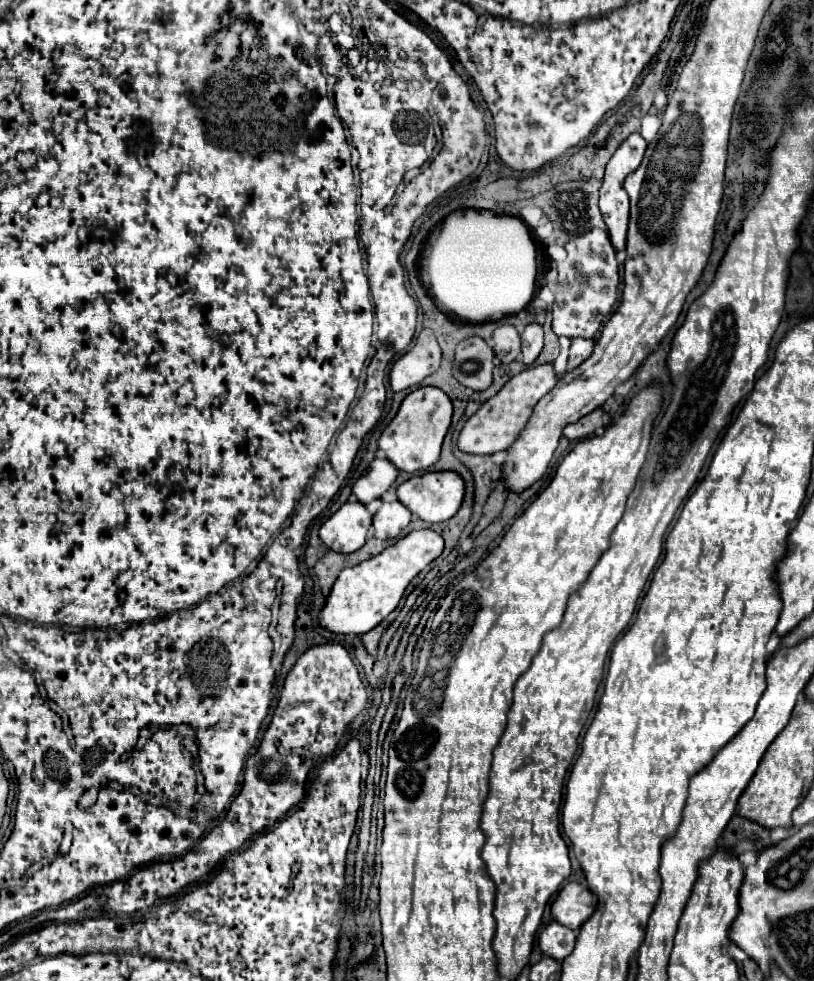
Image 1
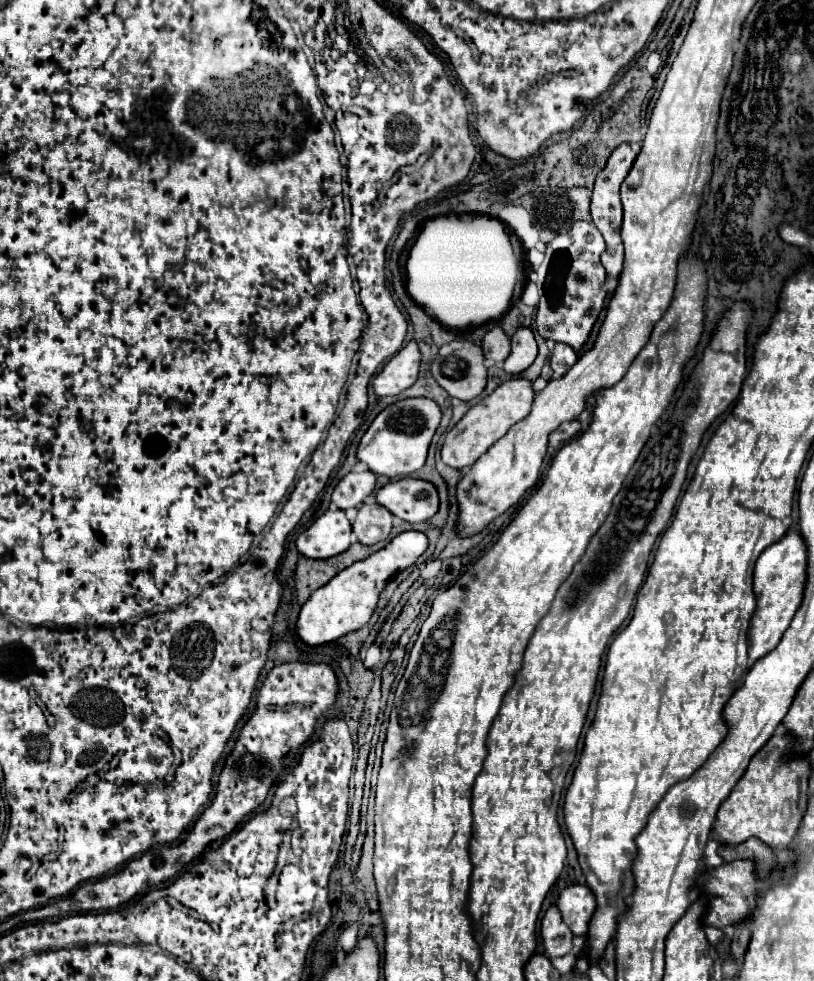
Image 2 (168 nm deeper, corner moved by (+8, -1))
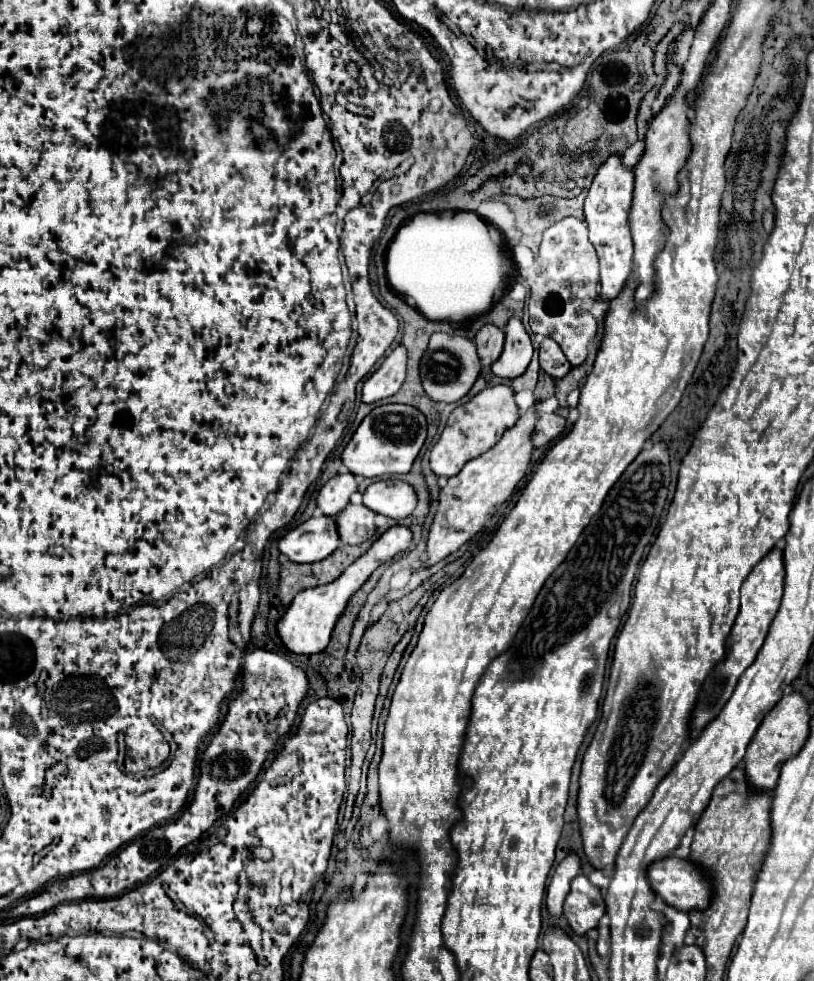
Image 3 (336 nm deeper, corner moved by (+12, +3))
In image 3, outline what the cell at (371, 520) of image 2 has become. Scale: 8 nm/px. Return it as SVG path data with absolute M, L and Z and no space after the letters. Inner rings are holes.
M348 504L336 516L336 530L340 542L344 544L362 544L374 536L374 512L364 506Z

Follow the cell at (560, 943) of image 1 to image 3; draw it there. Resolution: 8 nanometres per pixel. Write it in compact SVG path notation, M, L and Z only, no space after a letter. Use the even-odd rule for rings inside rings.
M570 850L566 854L566 858L558 864L558 868L550 880L548 892L546 892L546 906L552 916L562 914L562 904L570 890L570 882L574 876L578 876L578 872L580 872L580 858L576 856L576 852Z

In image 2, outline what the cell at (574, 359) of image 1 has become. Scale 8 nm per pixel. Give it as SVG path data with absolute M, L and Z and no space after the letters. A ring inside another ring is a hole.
M558 342L554 352L552 352L552 358L550 358L550 366L552 366L552 376L558 378L558 376L564 376L564 372L568 368L572 368L572 364L576 364L578 360L578 354L574 348L570 348L568 344L562 344Z

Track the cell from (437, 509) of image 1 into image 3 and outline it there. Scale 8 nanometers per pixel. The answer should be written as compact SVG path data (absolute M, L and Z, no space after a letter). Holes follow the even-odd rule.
M378 480L366 488L362 504L376 514L400 520L410 516L416 508L416 494L412 492L412 486L402 480Z

